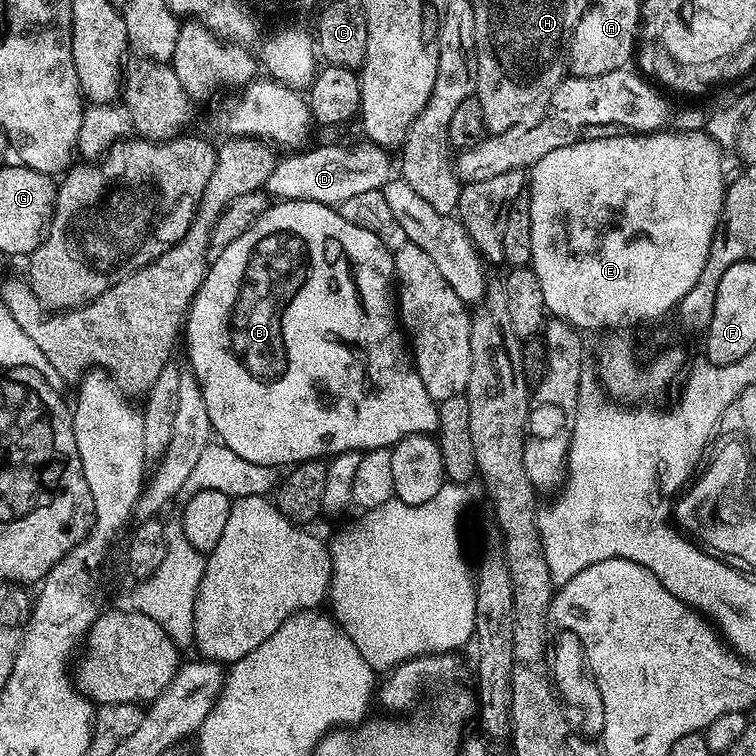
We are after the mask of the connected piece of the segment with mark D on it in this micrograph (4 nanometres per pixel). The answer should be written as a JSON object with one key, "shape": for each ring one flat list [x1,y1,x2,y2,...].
{"shape":[[363,142,357,148,342,148,332,144,326,148,314,148,310,152,296,150,279,157,270,170,266,185,269,197,281,200,305,200,338,206,346,198,366,194,366,190,381,191,393,179,394,160,385,149,371,142]]}

